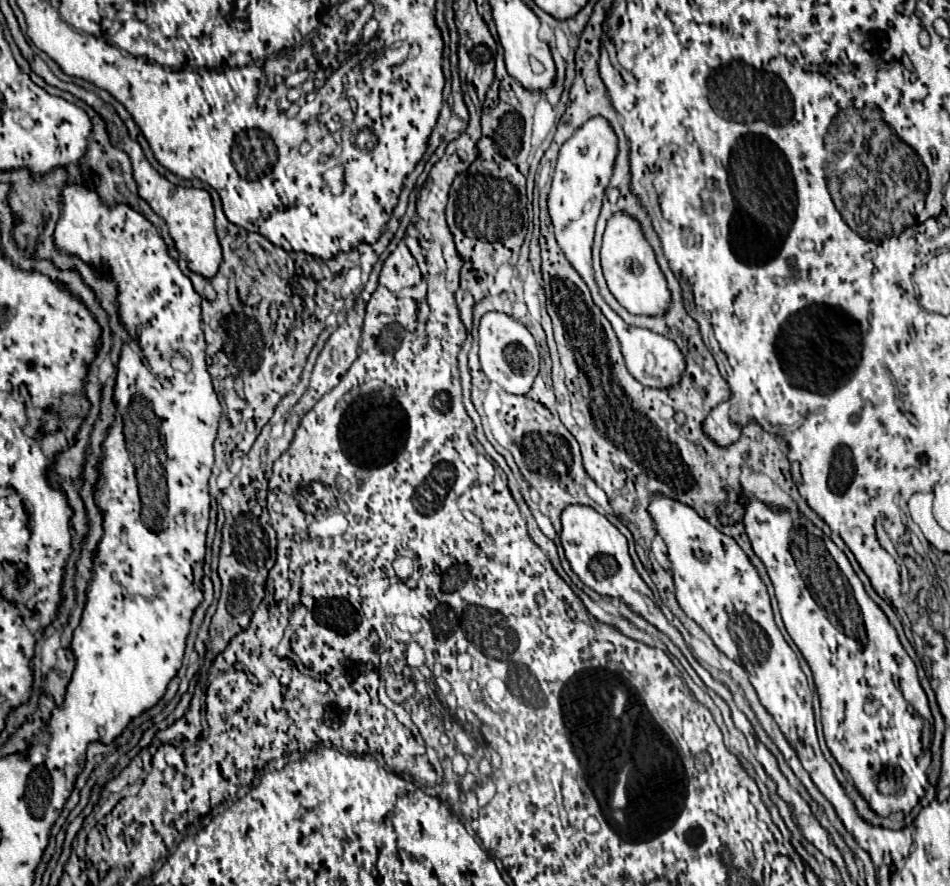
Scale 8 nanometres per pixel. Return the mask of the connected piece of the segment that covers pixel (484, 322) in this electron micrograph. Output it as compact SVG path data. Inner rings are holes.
M488 312L480 320L480 364L490 382L510 394L522 396L530 392L530 386L538 376L538 346L524 324L502 312Z

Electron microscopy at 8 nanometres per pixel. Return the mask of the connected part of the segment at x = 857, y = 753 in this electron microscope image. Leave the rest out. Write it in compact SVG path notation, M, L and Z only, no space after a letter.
M746 498L742 504L746 504L746 534L774 584L784 626L814 674L828 750L878 816L890 816L894 812L908 814L926 794L926 768L932 762L930 744L934 738L934 718L918 682L914 662L902 648L886 614L864 592L844 552L820 528L810 524L800 512L774 512L756 498Z

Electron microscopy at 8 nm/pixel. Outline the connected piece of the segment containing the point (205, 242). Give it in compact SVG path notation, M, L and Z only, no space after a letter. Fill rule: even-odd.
M128 138L128 142L124 144L126 152L130 154L132 160L132 168L134 168L134 180L138 184L138 194L152 206L152 210L162 216L168 224L170 236L176 242L178 252L186 258L188 268L194 274L200 274L204 278L214 278L214 274L218 272L218 266L222 262L222 248L214 230L214 208L212 208L212 198L206 190L202 188L182 188L182 186L174 186L170 184L164 176L160 176L144 158L140 144L132 142Z

